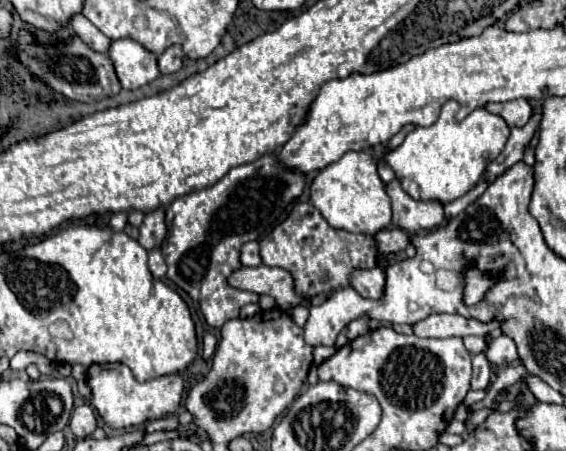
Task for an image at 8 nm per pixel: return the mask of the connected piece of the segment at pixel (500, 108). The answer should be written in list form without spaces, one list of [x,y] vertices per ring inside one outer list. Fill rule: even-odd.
[[[514,99],[514,101],[506,101],[506,103],[490,103],[490,105],[486,105],[486,109],[490,113],[504,117],[504,121],[510,127],[524,127],[530,121],[530,117],[534,115],[534,111],[526,99]]]

